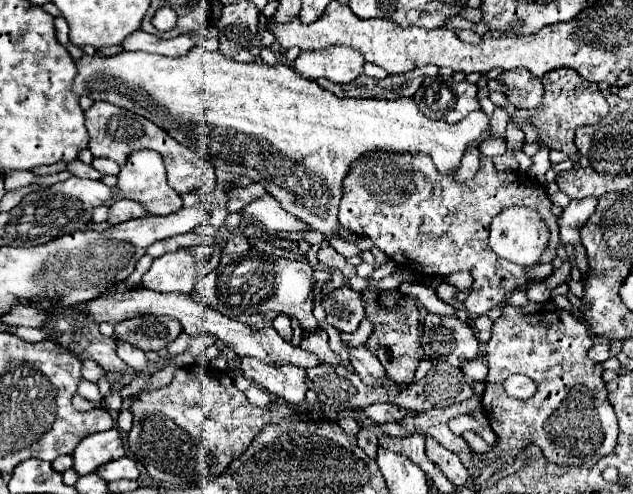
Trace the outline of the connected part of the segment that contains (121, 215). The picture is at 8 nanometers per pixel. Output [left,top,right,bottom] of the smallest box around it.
[107,198,147,224]

